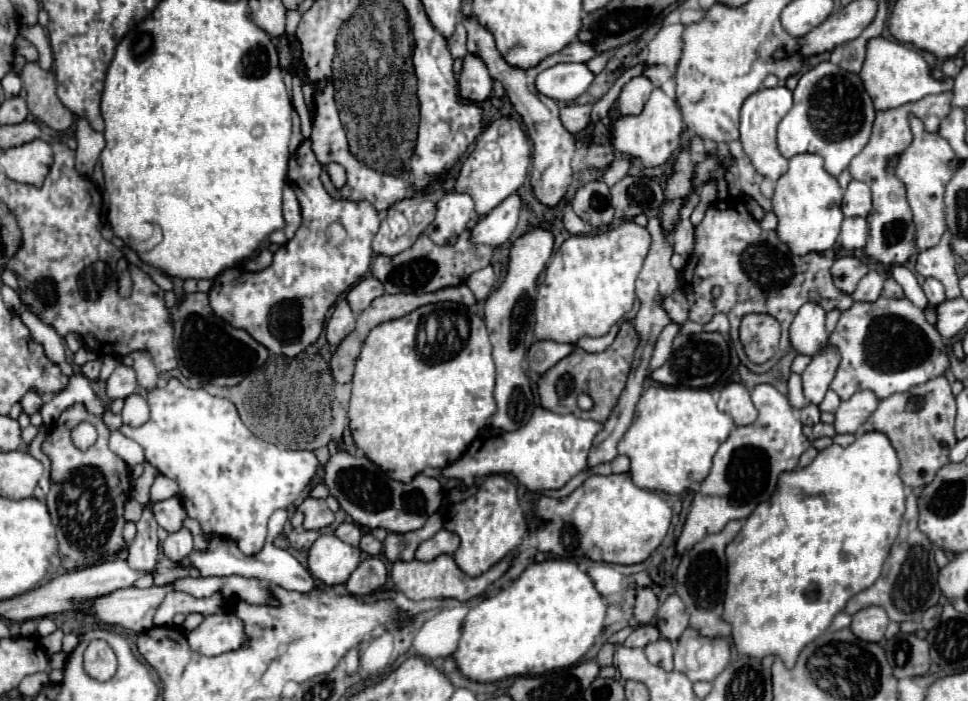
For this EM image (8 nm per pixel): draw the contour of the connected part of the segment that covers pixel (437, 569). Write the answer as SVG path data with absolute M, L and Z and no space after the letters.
M441 554L441 556L437 556L437 558L431 560L431 562L419 562L419 560L395 562L393 568L391 568L391 580L395 582L395 588L397 588L397 590L401 590L407 598L411 598L411 600L415 600L415 602L419 602L419 600L429 600L429 598L455 598L455 600L467 602L467 600L479 596L479 594L481 594L491 582L495 582L499 576L503 576L505 570L507 570L509 564L511 564L511 558L513 558L513 554L507 556L505 560L501 560L499 564L495 564L489 572L477 576L477 578L465 576L465 574L457 568L453 556L449 556L449 554Z

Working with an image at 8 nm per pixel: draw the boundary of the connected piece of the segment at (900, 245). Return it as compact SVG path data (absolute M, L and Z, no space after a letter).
M943 92L937 96L925 96L919 102L911 102L893 110L877 112L871 138L867 146L851 160L849 172L855 180L865 182L873 192L873 210L867 216L869 224L869 238L865 252L867 256L875 258L881 264L905 264L909 256L915 252L915 226L911 208L905 200L905 188L895 178L893 166L897 162L897 154L901 154L913 140L913 132L909 126L909 116L919 118L925 124L927 132L937 132L941 120L951 112L951 92Z

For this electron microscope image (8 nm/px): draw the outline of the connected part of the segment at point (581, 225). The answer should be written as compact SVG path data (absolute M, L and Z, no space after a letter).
M569 202L565 204L563 208L563 226L569 234L589 234L589 232L595 232L589 224L585 224L577 214L573 214Z

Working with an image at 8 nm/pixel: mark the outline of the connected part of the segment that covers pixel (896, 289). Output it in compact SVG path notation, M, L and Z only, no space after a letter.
M889 278L889 280L885 282L881 296L885 296L885 298L905 298L903 288L901 288L901 286L899 286L899 284L897 284L893 278Z

